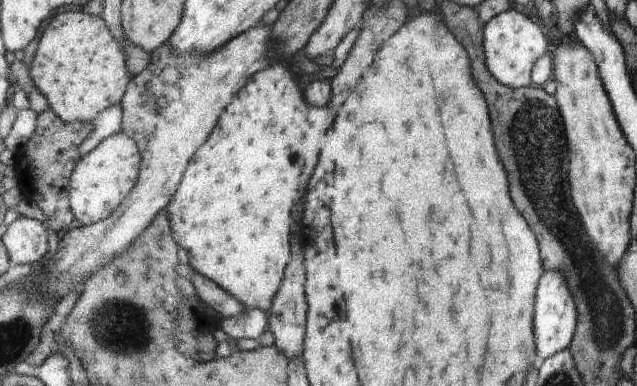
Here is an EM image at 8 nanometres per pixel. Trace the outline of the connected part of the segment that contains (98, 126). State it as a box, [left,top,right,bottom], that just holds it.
[82,103,124,155]

